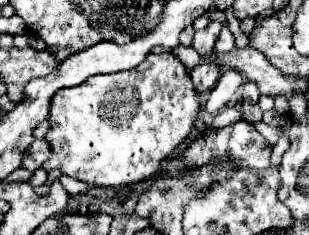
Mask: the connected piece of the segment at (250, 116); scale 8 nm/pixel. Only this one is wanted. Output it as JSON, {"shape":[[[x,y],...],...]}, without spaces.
{"shape":[[[241,99],[235,107],[243,113],[243,119],[245,119],[245,121],[249,121],[249,123],[257,123],[257,121],[261,121],[263,111],[261,111],[257,105],[251,105],[247,99]]]}

